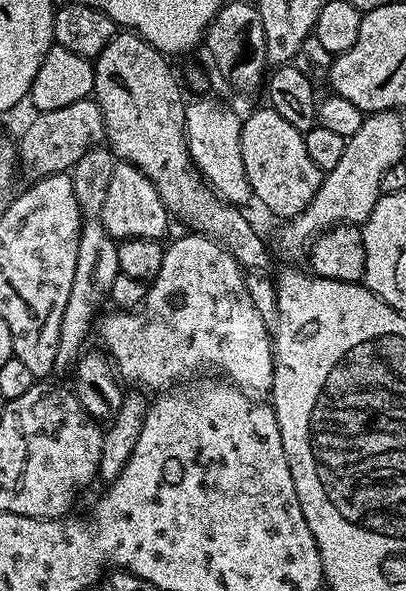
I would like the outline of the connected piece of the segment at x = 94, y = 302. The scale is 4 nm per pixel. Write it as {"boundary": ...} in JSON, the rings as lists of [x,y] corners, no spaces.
{"boundary":[[[95,147],[87,150],[69,170],[72,191],[76,191],[79,214],[83,218],[94,217],[94,221],[83,220],[78,231],[76,275],[72,278],[72,292],[68,294],[68,307],[64,307],[64,319],[60,319],[60,339],[54,364],[54,373],[58,375],[69,374],[77,365],[78,358],[87,348],[88,329],[90,327],[91,330],[96,318],[103,312],[102,304],[105,306],[109,302],[112,283],[116,283],[119,275],[117,244],[114,238],[108,235],[101,220],[98,220],[102,216],[104,198],[108,195],[108,183],[112,183],[115,164],[116,158],[109,148]]]}

